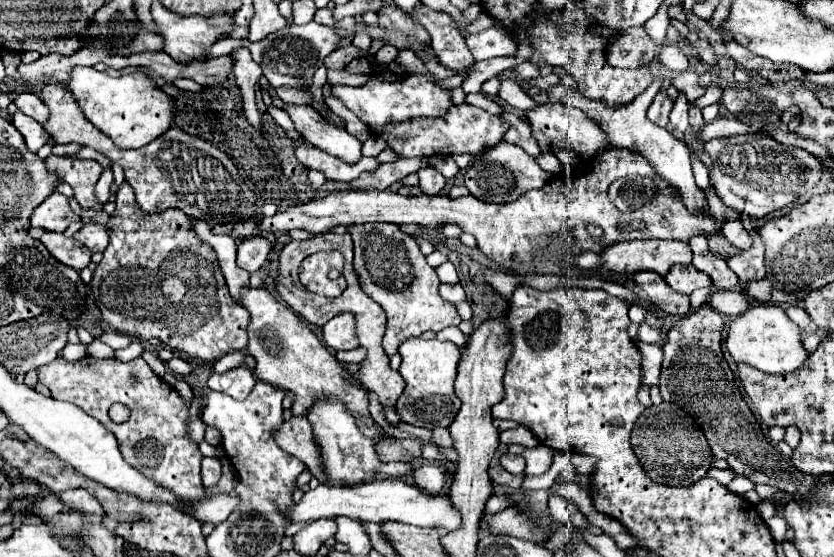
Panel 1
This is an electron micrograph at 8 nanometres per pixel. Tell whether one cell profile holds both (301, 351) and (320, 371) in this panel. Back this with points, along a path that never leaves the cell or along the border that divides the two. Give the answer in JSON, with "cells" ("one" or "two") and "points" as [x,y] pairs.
{"cells":"one","points":[[308,361]]}

